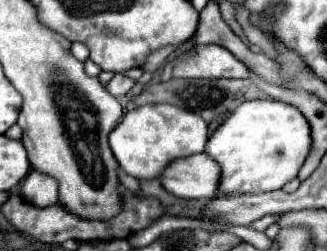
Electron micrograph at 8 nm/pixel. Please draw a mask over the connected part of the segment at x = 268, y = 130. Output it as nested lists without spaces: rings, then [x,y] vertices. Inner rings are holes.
[[[265,99],[241,103],[209,137],[205,153],[221,167],[219,191],[235,193],[267,193],[277,191],[297,177],[307,151],[311,147],[311,133],[307,119],[287,103]]]

